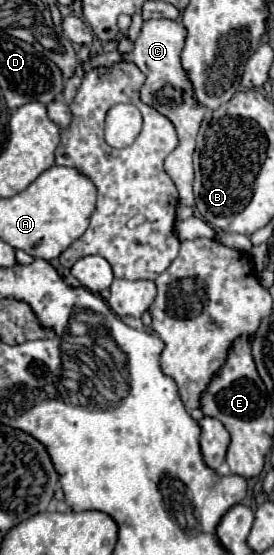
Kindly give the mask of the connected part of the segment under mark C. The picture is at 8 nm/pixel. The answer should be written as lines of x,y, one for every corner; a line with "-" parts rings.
159,18
159,20
145,20
143,22
143,28
141,28
141,34
139,38
135,40
135,48
133,52
129,52
127,56
121,56
119,52
109,52
109,54
97,54
93,56
87,64
79,66
75,76
69,78
65,82
65,88
63,88
63,98
67,104
71,104
81,80
83,80
83,74
89,70
89,66
97,68
97,66
111,66
115,62
133,62
141,68
141,72
147,76
143,88
141,88
141,100
149,106
153,106
155,110
159,110
161,114
165,114
177,128
177,134
179,134
179,146
167,156
165,160
165,172
171,176
171,180
175,182
177,186
177,192
179,192
179,204
181,206
193,206
193,162
191,162
191,156
193,156
193,150
195,150
195,138
197,138
197,130
199,130
199,124
207,112
207,108
199,106
197,100
193,98
193,88
187,80
187,74
181,66
181,50
183,50
183,44
185,44
185,26
181,22
175,22
175,20
165,20
165,18

